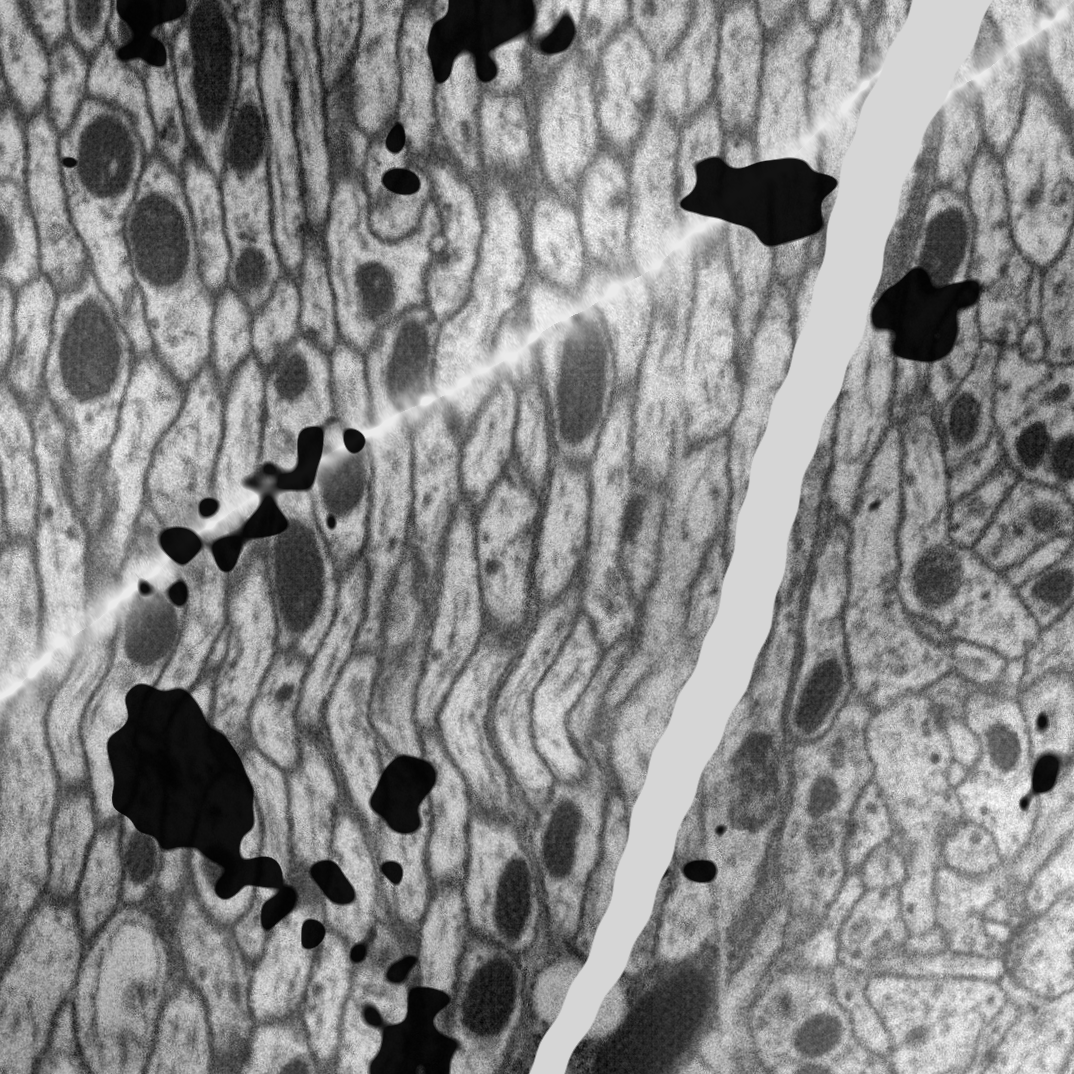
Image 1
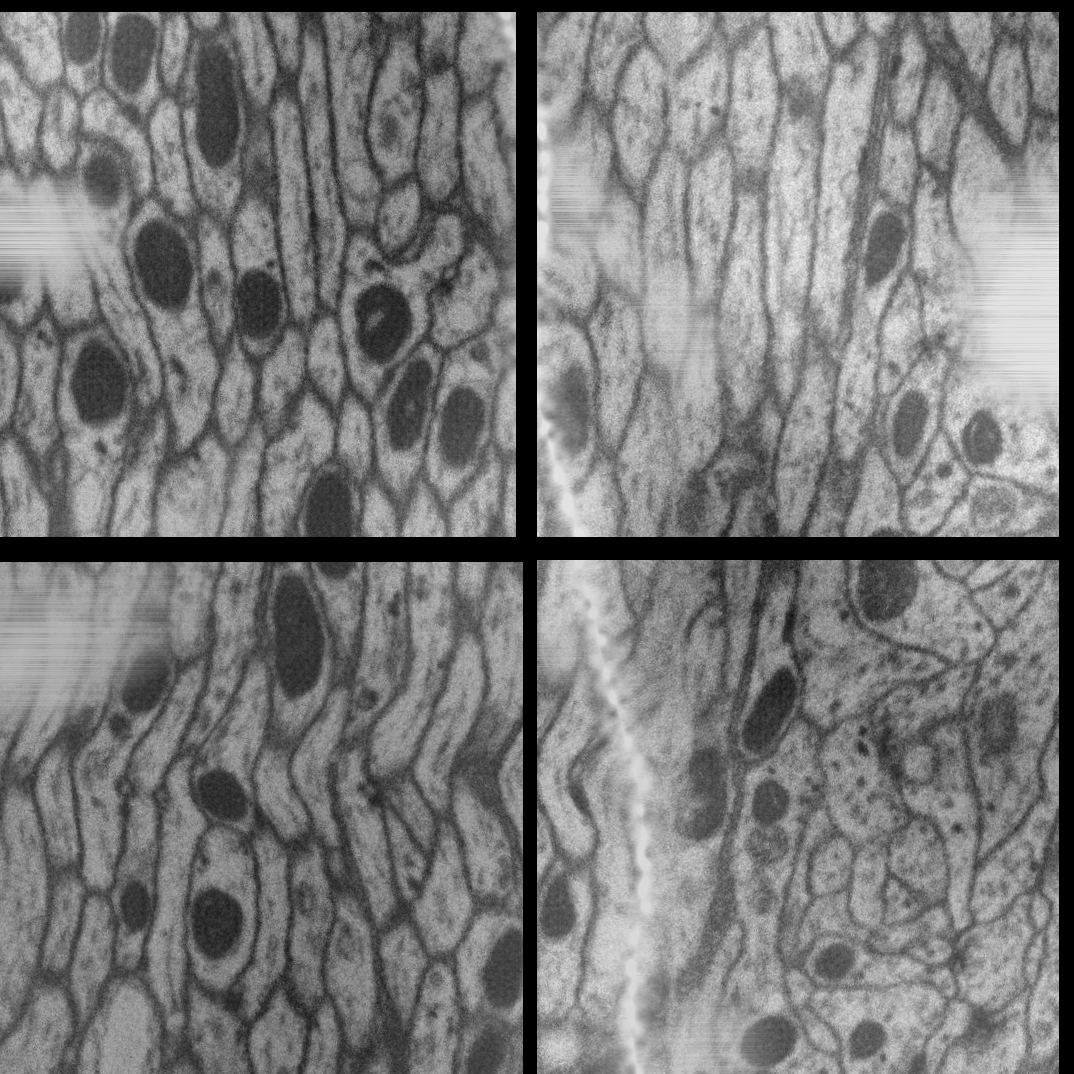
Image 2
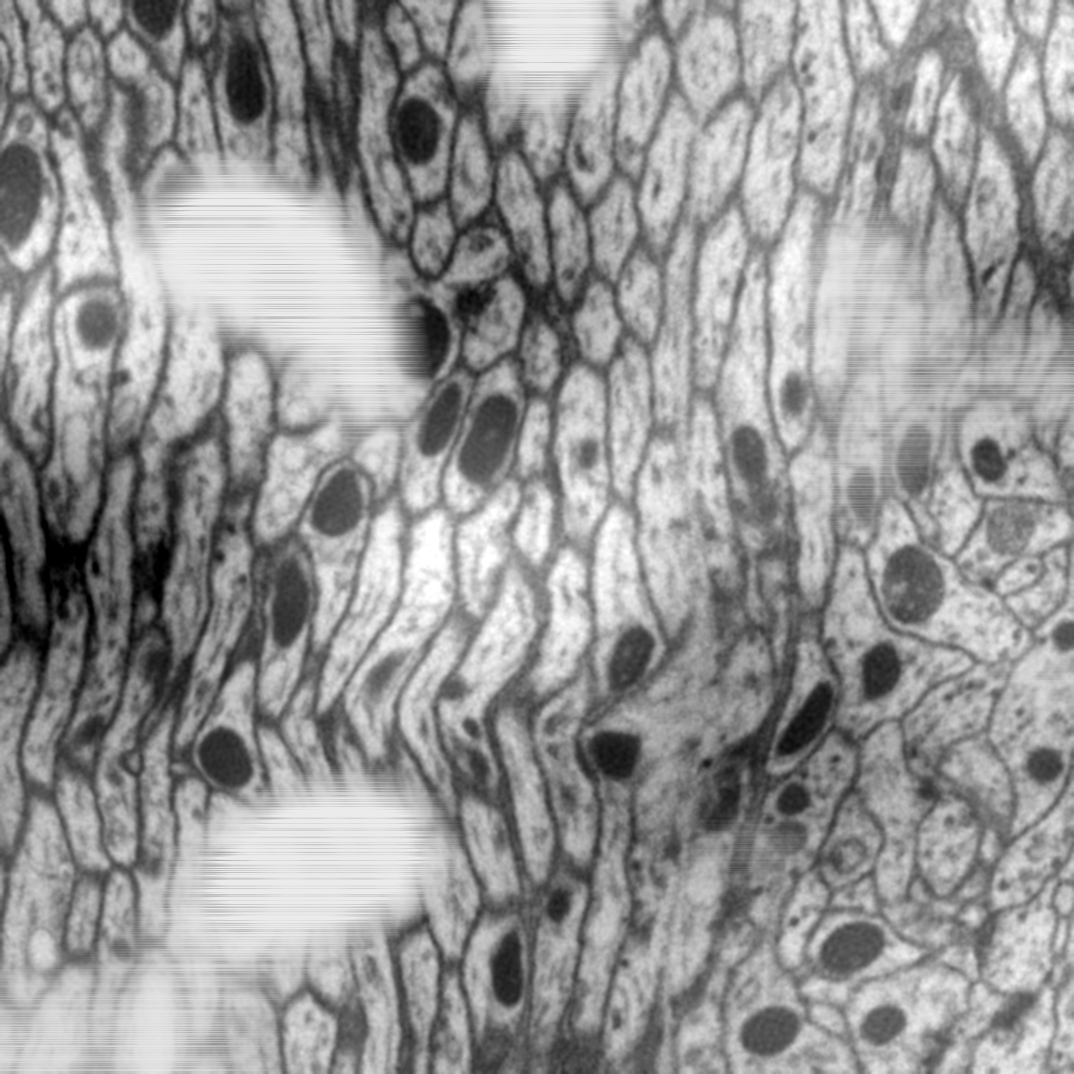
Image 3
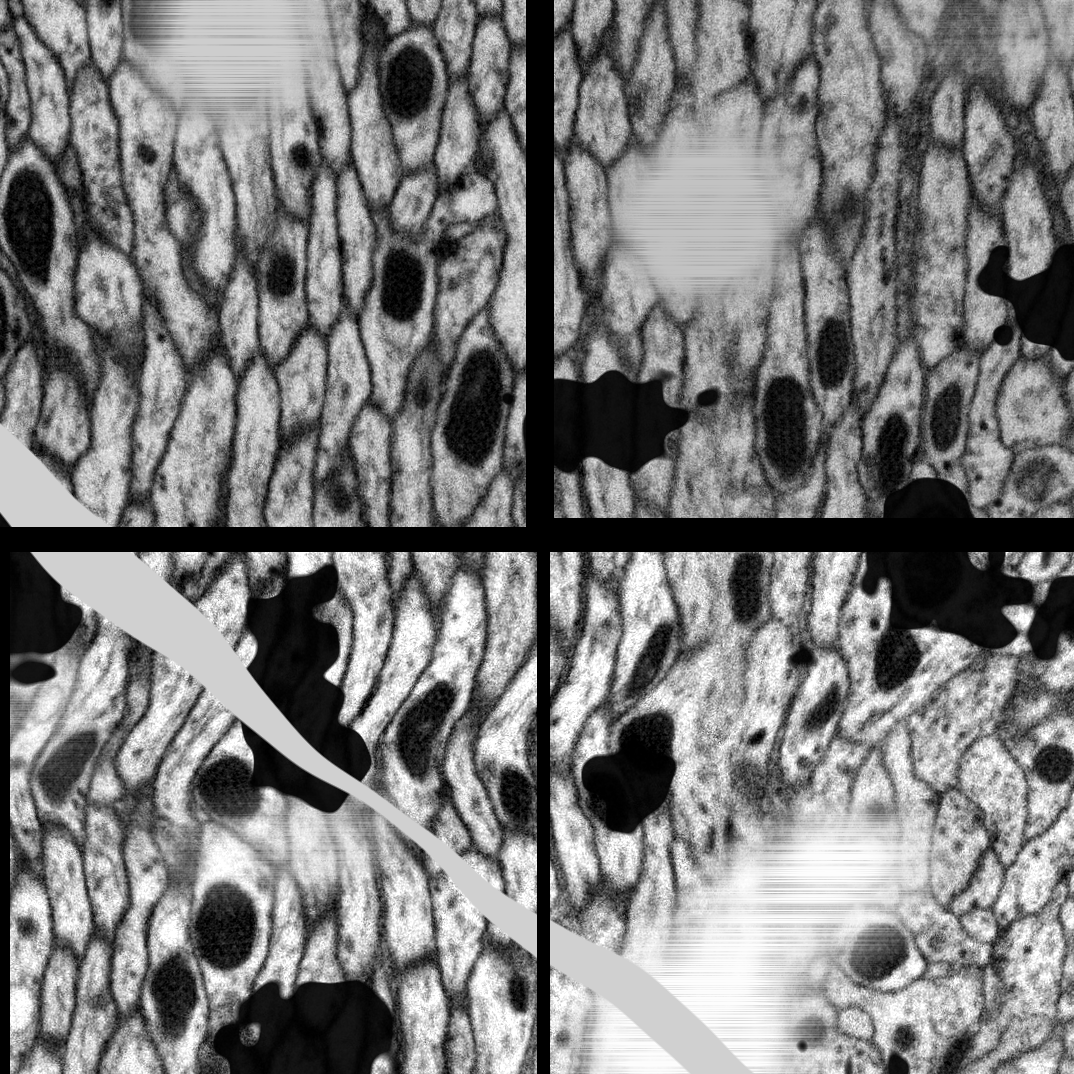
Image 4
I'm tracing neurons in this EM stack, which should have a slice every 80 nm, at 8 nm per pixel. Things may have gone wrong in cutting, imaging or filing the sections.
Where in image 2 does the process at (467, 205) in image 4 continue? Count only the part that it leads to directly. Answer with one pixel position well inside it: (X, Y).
(383, 312)

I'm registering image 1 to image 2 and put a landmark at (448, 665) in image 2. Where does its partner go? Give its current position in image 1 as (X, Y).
(443, 611)

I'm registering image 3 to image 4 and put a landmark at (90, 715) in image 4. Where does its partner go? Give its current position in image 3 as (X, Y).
(101, 694)

